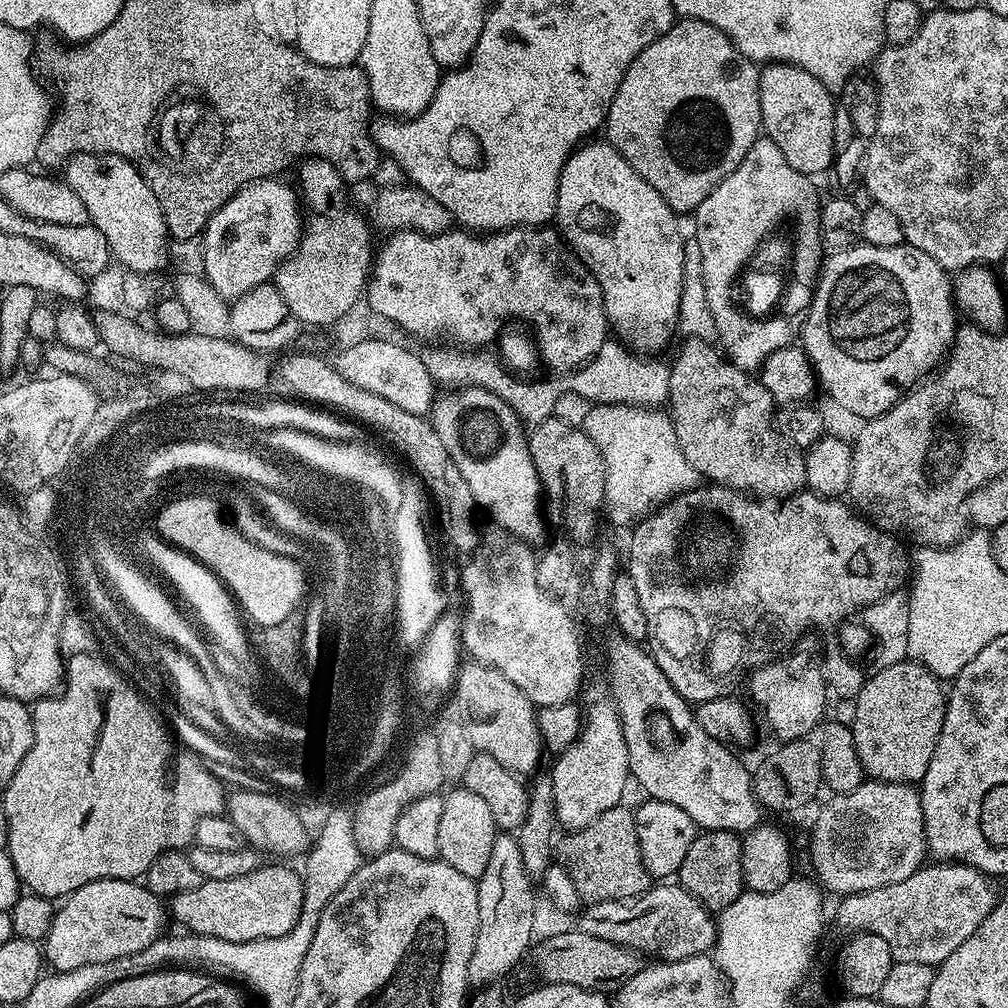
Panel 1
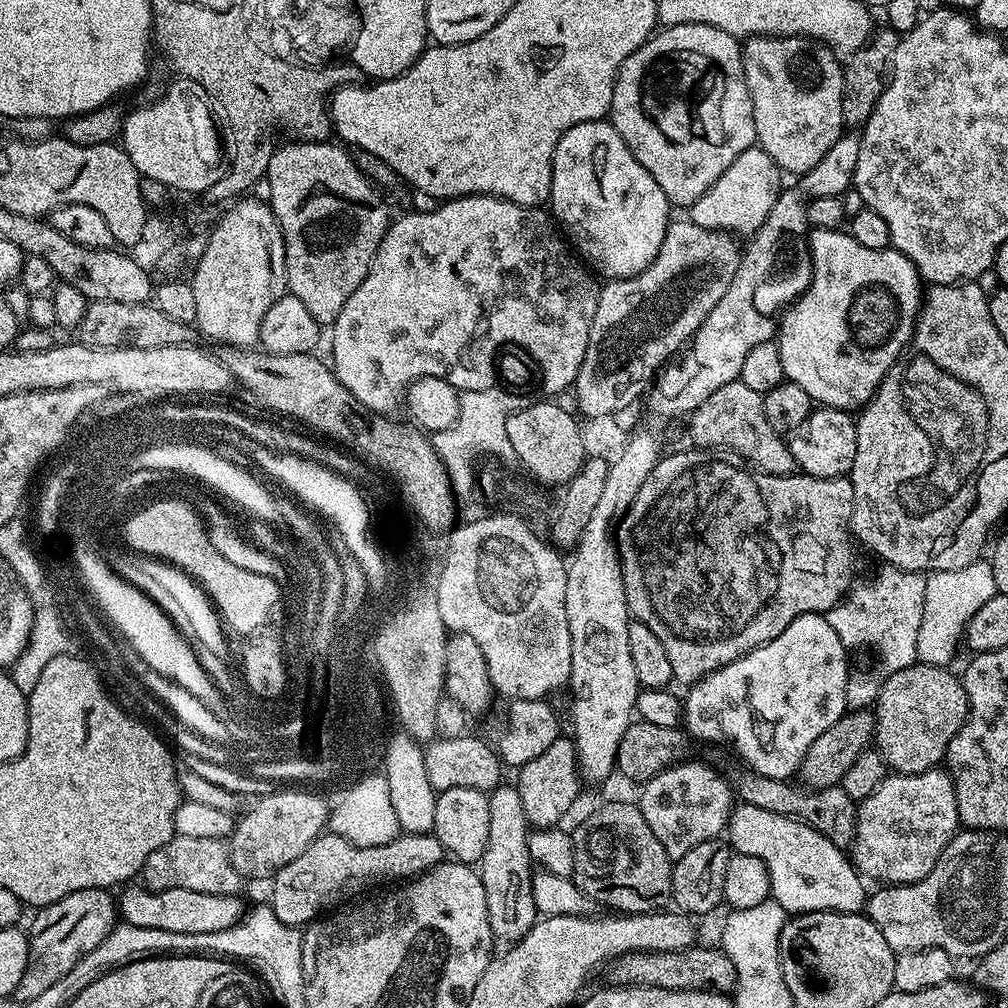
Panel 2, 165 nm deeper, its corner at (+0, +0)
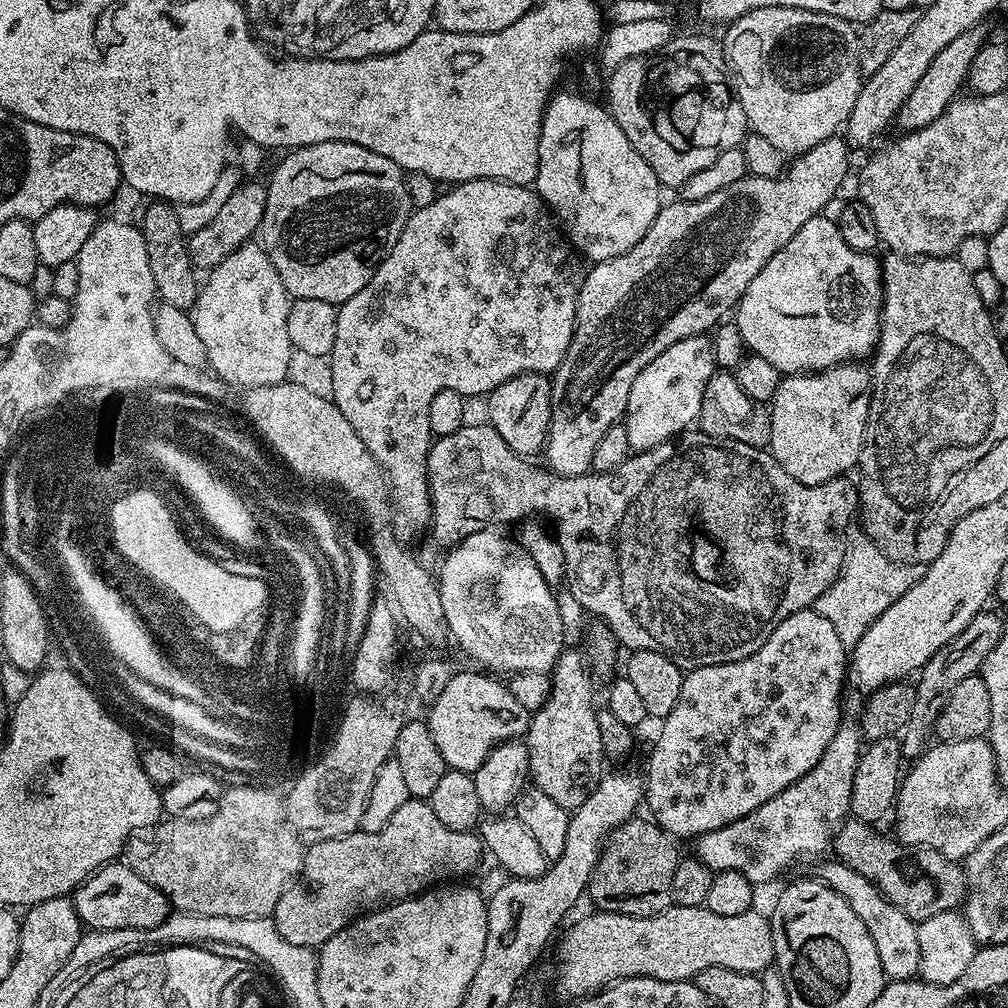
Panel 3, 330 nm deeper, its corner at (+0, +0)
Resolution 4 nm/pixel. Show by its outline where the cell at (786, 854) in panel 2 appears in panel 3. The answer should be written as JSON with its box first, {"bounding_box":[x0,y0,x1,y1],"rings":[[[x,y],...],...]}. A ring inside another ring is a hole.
{"bounding_box":[819,858,920,980],"rings":[[[828,858],[823,861],[819,875],[824,884],[830,886],[862,918],[862,926],[870,930],[870,938],[874,938],[874,946],[878,946],[878,958],[882,958],[885,977],[892,980],[910,980],[920,971],[920,951],[918,950],[918,924],[910,919],[901,908],[894,906],[883,894],[878,891],[873,884],[858,870],[854,870],[843,860]],[[829,859],[829,860],[828,860]],[[828,860],[828,861],[827,861]]]}

